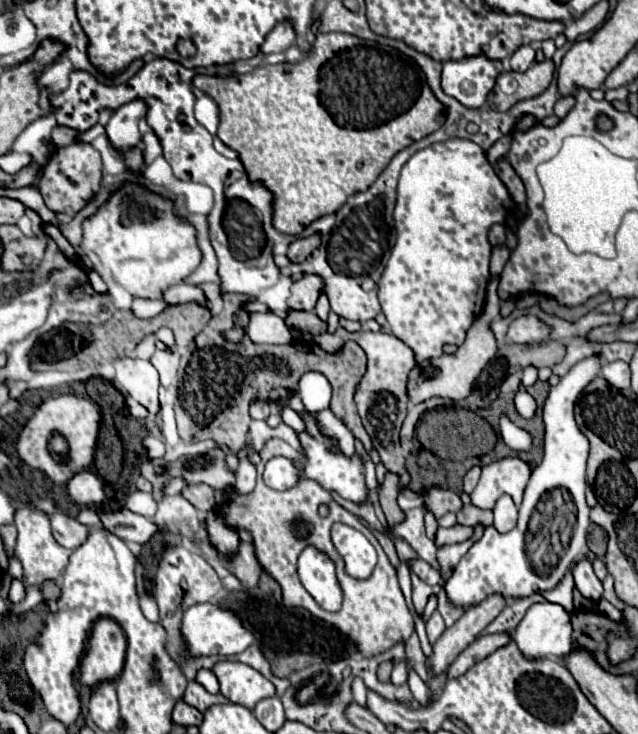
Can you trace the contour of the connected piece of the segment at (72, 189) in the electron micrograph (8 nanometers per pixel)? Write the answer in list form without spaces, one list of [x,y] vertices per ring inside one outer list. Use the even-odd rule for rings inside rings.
[[[55,127],[55,135],[51,135],[51,141],[55,145],[55,153],[51,155],[51,159],[47,161],[47,165],[43,167],[43,173],[41,173],[41,179],[37,183],[41,195],[43,195],[43,201],[45,205],[55,211],[55,213],[67,213],[67,209],[71,211],[81,211],[89,201],[95,199],[99,187],[101,187],[101,179],[103,179],[103,163],[101,163],[101,155],[99,151],[91,145],[91,143],[83,143],[77,139],[79,131],[71,129],[71,127]]]

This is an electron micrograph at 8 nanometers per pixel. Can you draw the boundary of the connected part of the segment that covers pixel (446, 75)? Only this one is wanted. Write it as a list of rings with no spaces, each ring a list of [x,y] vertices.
[[[465,57],[461,61],[443,63],[441,87],[447,95],[471,109],[485,105],[489,91],[495,87],[497,75],[503,71],[501,61],[487,57]]]

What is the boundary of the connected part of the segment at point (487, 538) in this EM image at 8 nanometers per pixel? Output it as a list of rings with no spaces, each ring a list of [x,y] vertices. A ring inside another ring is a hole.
[[[591,355],[591,357],[583,359],[581,363],[577,363],[565,377],[561,377],[561,381],[555,387],[551,387],[549,397],[543,407],[545,455],[543,455],[543,461],[533,467],[531,479],[529,479],[525,495],[523,495],[523,503],[519,507],[519,521],[517,521],[515,529],[511,529],[509,533],[499,533],[495,527],[485,527],[483,539],[477,541],[467,551],[467,555],[457,563],[453,575],[449,577],[449,581],[445,585],[445,591],[447,591],[447,597],[451,603],[475,605],[493,593],[501,593],[505,599],[511,599],[511,597],[527,597],[535,591],[549,591],[561,581],[561,577],[567,573],[569,565],[583,553],[587,527],[591,523],[589,507],[585,503],[585,489],[587,489],[585,463],[587,463],[587,455],[589,455],[589,441],[575,423],[573,407],[575,407],[579,393],[587,387],[587,383],[591,379],[597,377],[599,369],[601,369],[599,355]]]

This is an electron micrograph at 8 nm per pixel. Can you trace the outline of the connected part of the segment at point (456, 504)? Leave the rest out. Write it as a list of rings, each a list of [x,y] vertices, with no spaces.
[[[431,489],[423,497],[425,497],[425,505],[435,513],[437,519],[441,515],[449,513],[449,511],[457,513],[457,509],[463,505],[461,499],[459,499],[459,495],[453,493],[453,491],[449,491],[449,489]]]

